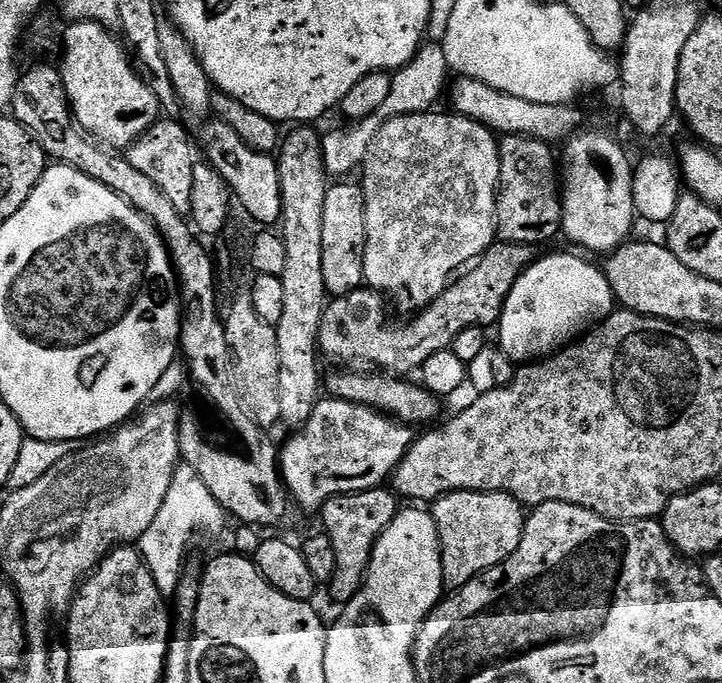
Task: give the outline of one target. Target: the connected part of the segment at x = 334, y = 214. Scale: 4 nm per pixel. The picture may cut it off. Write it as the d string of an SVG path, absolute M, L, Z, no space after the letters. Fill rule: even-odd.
M336 182L326 194L326 207L322 210L322 275L326 278L329 297L345 296L364 284L364 251L366 250L366 202L364 189L359 183Z

